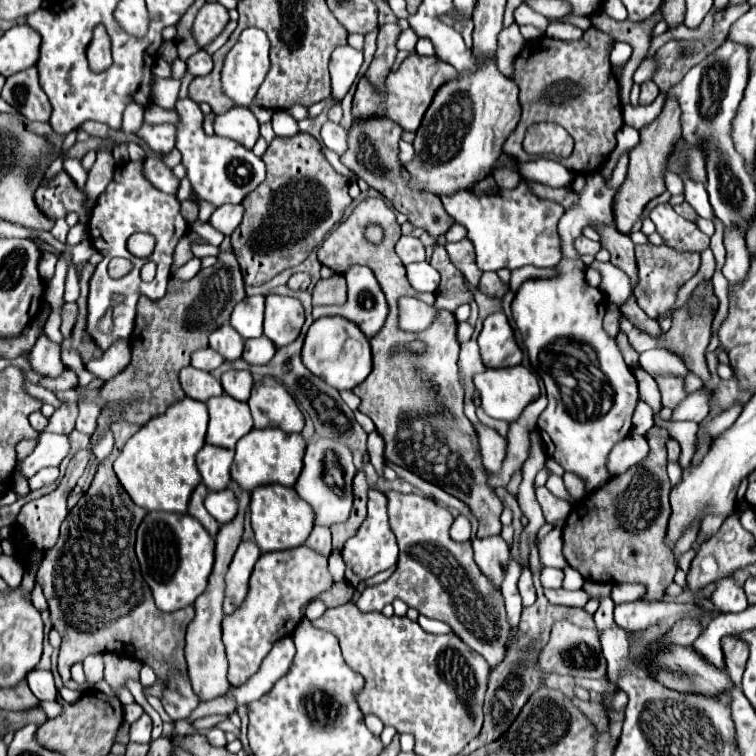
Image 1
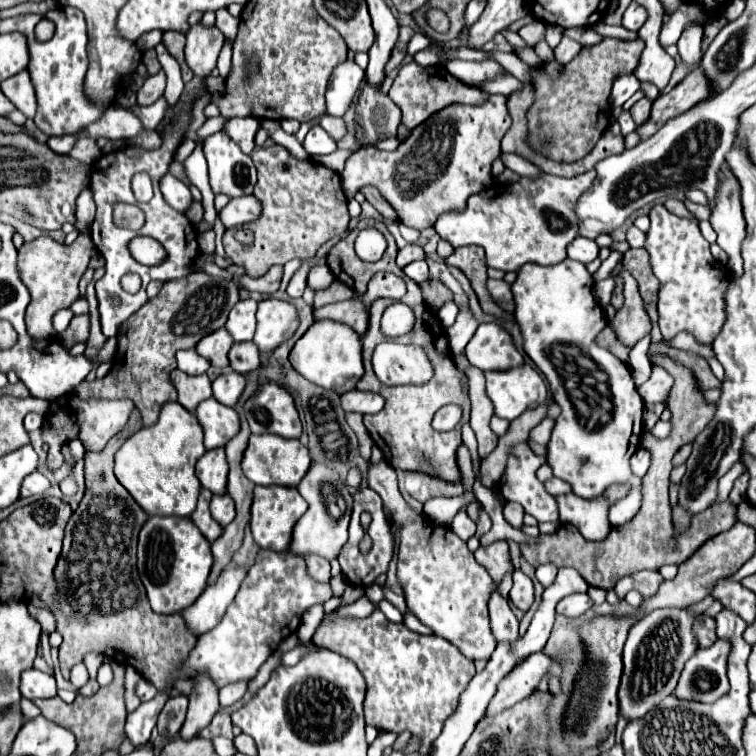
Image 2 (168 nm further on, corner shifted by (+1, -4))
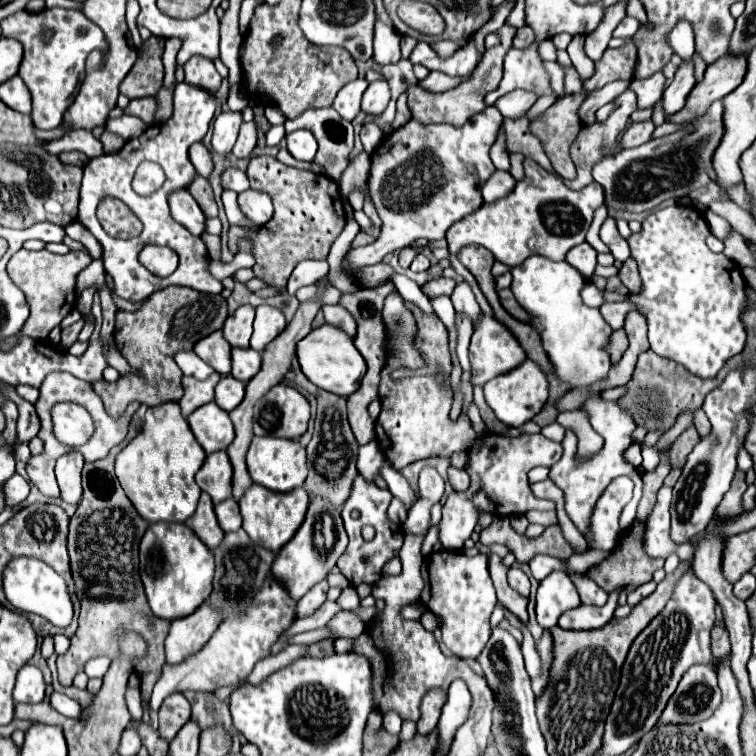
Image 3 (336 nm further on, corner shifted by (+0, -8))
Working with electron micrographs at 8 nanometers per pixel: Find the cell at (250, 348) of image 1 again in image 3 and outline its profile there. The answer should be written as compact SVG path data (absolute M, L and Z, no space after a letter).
M232 348L232 376L248 384L260 370L262 356L252 348Z

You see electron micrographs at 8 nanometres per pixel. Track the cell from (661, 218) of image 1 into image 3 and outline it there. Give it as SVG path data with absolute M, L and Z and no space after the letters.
M674 204L652 212L642 222L642 230L628 238L630 256L636 260L642 278L642 290L630 294L624 302L600 306L612 330L622 328L630 310L644 314L650 350L682 364L700 378L714 378L726 360L740 354L746 344L746 328L742 322L742 314L748 308L746 282L738 264L724 254L710 252L706 246L708 234L710 230L704 214L692 206Z

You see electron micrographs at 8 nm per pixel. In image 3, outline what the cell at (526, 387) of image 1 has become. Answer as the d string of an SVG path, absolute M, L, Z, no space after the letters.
M524 360L524 364L520 364L512 372L506 372L486 382L484 398L486 398L486 404L494 410L498 420L502 420L508 426L518 428L524 422L532 420L532 416L544 408L546 398L548 398L548 380L546 380L546 374L538 368L538 364L534 364L532 360Z

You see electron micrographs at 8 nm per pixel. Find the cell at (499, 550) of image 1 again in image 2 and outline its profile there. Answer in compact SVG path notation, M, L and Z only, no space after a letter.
M493 582L493 592L489 598L489 618L493 636L497 642L515 640L519 636L519 620L509 608L509 600L499 594L499 584Z

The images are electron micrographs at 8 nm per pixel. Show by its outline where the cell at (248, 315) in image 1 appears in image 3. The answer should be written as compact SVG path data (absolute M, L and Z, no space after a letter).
M240 306L232 316L228 316L224 324L224 338L234 348L248 348L250 336L252 336L252 322L254 322L254 308L252 306Z

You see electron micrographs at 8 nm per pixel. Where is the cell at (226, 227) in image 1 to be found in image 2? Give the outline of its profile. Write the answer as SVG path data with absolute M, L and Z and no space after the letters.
M241 196L229 200L229 204L219 212L219 218L225 228L235 228L257 220L259 214L261 214L261 204L253 196Z

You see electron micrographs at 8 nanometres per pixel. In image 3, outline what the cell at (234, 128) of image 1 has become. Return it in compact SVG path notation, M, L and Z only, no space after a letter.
M244 122L240 126L240 134L236 140L236 148L234 148L234 156L236 158L248 158L250 152L256 146L256 124L254 122Z

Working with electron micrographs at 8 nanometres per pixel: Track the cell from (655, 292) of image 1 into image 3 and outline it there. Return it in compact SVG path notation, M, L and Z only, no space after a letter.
M628 258L624 264L622 264L622 268L618 270L618 278L622 280L622 284L630 290L630 292L638 292L640 290L640 286L642 286L642 280L640 280L640 274L638 274L638 266L636 266L636 262L632 260L632 258Z

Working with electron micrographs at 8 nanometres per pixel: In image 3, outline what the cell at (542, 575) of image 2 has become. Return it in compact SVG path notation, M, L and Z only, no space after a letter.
M544 554L534 556L534 560L530 560L530 562L528 562L528 566L530 566L532 576L534 576L538 582L540 582L540 580L544 580L550 572L554 572L554 570L562 570L562 568L564 568L564 566L560 564L560 560L558 560L558 558L544 556Z

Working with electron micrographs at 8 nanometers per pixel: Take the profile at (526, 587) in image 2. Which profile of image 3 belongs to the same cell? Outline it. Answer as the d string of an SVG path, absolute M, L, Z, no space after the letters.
M508 568L508 584L522 596L530 594L530 580L520 568Z

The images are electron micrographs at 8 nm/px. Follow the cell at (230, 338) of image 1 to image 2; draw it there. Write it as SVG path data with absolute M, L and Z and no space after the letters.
M219 328L215 330L213 334L205 336L197 346L195 350L207 358L211 362L211 366L215 368L227 368L229 366L229 348L233 346L233 338L229 336L229 332L225 328Z

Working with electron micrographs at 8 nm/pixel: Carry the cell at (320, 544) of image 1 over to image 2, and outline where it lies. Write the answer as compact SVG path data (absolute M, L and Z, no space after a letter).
M305 556L305 562L307 562L307 568L309 568L309 574L319 580L319 582L329 582L331 578L331 566L329 566L329 560L321 558L321 556Z

